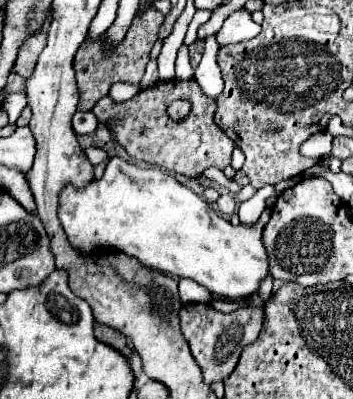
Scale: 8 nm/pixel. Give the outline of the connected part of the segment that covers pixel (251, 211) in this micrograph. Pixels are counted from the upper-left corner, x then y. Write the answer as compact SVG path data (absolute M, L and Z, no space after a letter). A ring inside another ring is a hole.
M267 185L267 187L263 187L263 189L259 189L259 191L255 193L255 197L251 197L251 199L245 201L245 203L241 203L241 205L239 205L239 211L237 211L241 225L245 225L245 227L255 225L255 223L259 221L261 213L263 213L263 209L265 209L265 199L267 199L267 197L273 197L273 195L275 195L275 189L273 189L271 185Z

